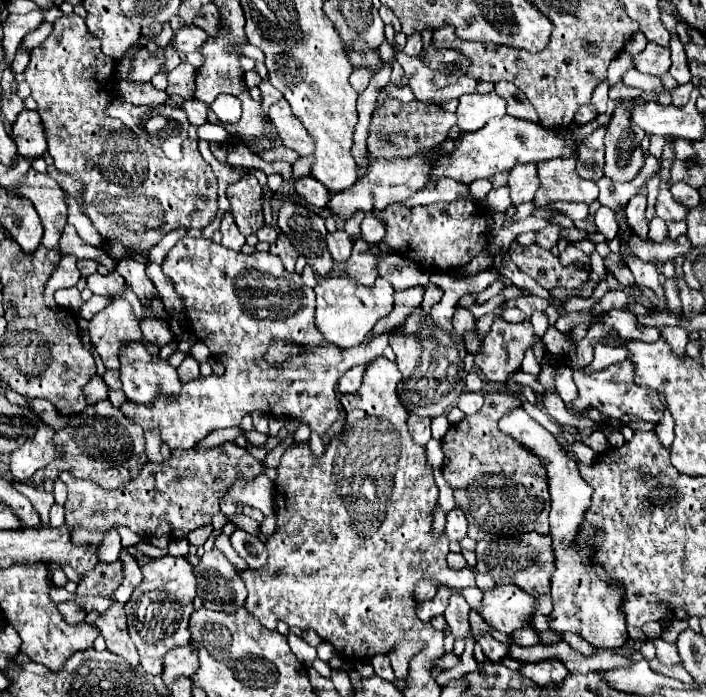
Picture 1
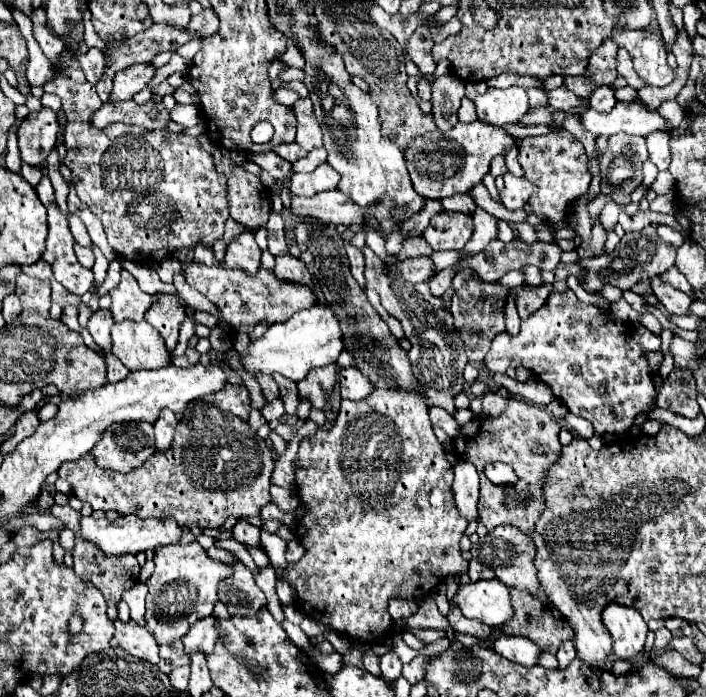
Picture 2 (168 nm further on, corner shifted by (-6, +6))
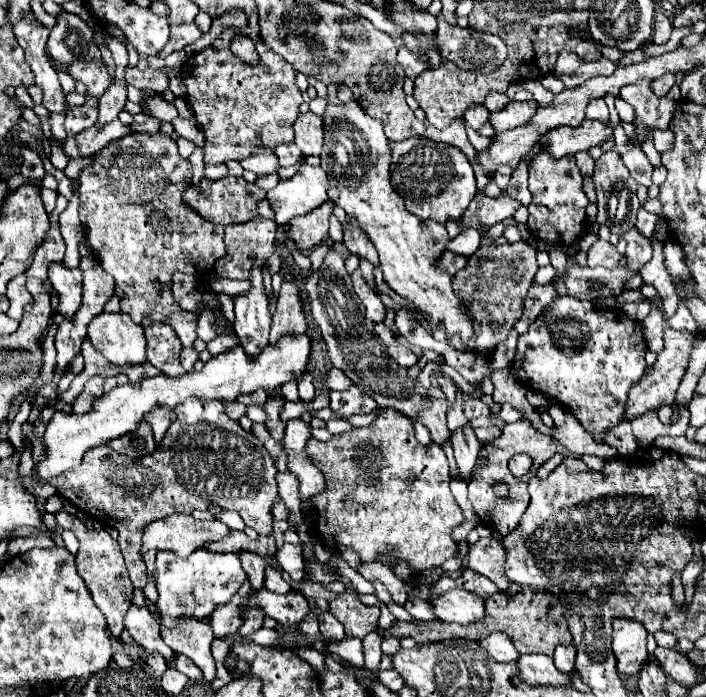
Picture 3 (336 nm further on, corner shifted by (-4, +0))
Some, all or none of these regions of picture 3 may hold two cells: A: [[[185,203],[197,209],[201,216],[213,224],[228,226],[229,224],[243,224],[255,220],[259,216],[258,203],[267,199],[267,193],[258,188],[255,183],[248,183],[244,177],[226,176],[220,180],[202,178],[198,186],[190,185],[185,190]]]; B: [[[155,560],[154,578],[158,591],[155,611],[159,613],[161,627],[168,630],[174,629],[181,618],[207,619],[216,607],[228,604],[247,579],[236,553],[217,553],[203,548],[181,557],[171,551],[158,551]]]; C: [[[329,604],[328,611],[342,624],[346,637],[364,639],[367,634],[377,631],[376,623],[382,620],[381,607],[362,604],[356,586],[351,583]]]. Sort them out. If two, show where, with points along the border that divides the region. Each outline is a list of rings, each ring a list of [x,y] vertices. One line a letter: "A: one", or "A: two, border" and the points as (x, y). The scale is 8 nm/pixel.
A: one
B: one
C: one

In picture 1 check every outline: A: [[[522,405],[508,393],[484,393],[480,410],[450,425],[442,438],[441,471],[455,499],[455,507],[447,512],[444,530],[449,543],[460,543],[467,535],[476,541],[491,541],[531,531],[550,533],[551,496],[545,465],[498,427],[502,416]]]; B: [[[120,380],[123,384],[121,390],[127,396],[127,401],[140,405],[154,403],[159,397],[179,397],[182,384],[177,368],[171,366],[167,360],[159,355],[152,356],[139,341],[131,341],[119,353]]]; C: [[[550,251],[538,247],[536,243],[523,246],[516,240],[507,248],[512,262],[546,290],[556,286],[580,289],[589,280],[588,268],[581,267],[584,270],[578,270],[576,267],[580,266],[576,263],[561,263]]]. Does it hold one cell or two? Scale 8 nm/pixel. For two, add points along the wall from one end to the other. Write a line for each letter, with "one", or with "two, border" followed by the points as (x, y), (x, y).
A: two, border (455, 507), (459, 507), (464, 513), (468, 526), (466, 529), (467, 534)
B: one
C: one

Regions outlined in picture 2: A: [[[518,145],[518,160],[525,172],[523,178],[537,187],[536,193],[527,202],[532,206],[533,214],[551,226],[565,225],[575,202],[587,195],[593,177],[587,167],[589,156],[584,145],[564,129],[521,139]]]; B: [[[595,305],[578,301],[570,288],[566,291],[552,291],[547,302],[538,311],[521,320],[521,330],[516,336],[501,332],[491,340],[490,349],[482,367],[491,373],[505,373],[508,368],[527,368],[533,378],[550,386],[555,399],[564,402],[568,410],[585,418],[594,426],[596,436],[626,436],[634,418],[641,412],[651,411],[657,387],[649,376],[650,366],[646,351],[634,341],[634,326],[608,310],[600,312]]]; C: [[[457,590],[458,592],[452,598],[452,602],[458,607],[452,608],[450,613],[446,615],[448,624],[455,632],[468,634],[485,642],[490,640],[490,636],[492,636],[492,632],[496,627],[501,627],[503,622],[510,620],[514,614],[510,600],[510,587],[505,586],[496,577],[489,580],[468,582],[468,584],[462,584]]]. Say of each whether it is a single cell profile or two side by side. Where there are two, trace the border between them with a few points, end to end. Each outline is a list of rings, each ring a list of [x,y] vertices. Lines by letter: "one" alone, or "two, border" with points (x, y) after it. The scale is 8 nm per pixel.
A: one
B: one
C: two, border (457, 608), (466, 617), (479, 619), (494, 628)

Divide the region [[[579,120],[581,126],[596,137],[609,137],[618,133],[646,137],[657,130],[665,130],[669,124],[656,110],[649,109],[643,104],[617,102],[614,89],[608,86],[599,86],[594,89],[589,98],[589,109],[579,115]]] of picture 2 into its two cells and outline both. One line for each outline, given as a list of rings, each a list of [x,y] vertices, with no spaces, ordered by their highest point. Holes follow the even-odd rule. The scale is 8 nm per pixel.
[[[599,86],[594,89],[589,98],[589,107],[600,113],[609,112],[616,104],[617,98],[614,96],[614,89],[608,86]]]
[[[617,102],[606,113],[593,108],[579,115],[580,124],[585,130],[597,136],[609,137],[618,133],[646,137],[657,130],[665,130],[668,121],[656,110],[639,103]]]

